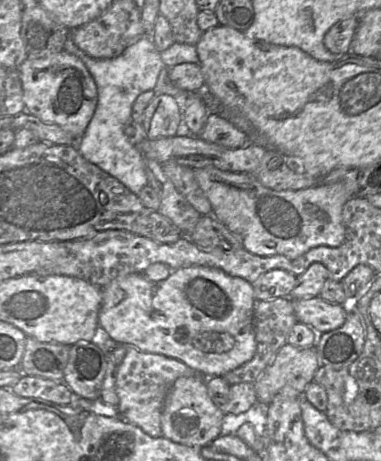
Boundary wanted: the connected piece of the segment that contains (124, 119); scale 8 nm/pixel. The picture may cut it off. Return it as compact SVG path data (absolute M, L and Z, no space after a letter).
M71 31L65 41L64 50L84 63L97 87L97 106L84 134L76 142L77 150L87 161L97 165L137 195L148 185L145 157L129 142L124 129L132 123L131 112L136 98L145 91L154 90L158 75L165 67L160 52L153 39L144 35L130 44L119 56L96 59L75 45Z

